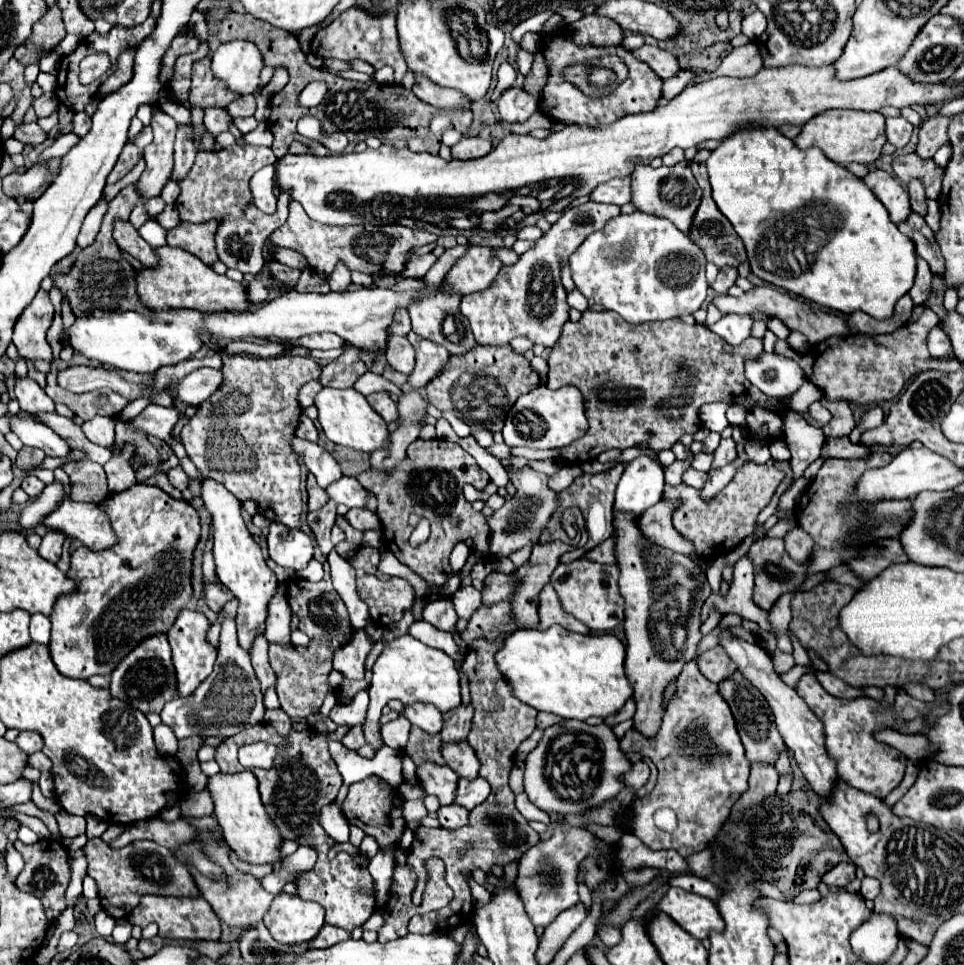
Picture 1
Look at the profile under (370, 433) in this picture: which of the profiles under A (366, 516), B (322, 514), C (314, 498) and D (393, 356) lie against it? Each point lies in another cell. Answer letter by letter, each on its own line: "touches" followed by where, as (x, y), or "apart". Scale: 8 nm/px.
A: apart
B: apart
C: apart
D: apart

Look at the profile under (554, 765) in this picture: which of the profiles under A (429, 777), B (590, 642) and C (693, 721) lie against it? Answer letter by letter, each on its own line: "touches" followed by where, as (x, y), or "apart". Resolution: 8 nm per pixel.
A: apart
B: touches (575, 719)
C: touches (620, 747)

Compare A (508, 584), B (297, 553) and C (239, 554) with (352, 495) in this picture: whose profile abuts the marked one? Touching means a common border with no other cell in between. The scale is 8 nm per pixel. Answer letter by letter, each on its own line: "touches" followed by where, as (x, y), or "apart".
A: apart
B: apart
C: apart

